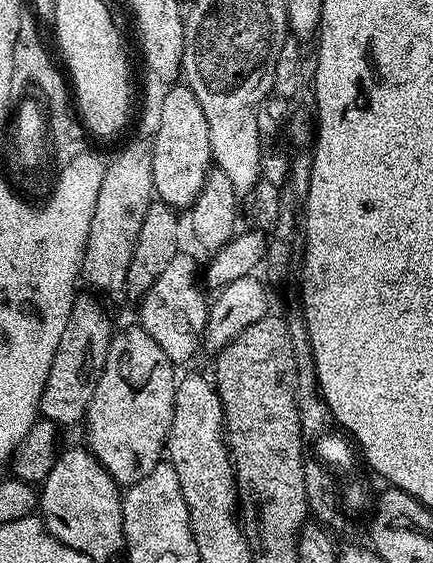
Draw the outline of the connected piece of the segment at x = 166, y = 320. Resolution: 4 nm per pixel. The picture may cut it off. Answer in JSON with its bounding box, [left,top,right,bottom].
[139,253,209,365]

